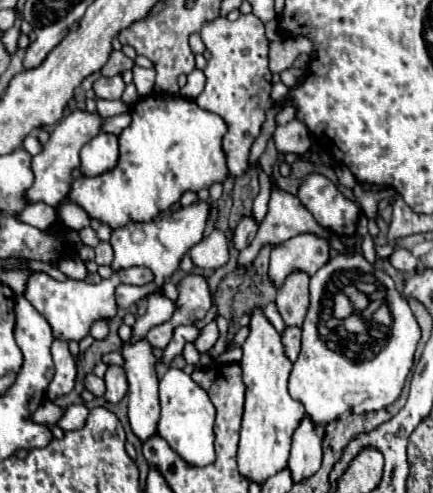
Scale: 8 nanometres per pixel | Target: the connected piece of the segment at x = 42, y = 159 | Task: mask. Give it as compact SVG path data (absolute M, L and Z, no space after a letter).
M73 111L67 117L63 117L57 127L53 129L49 141L45 143L43 151L39 155L33 157L33 173L35 173L35 181L31 185L31 189L27 191L27 201L29 203L37 203L37 201L45 201L53 207L57 207L71 189L73 183L73 169L77 169L81 165L79 161L79 151L85 143L89 143L95 135L99 135L103 129L103 117L95 111Z

